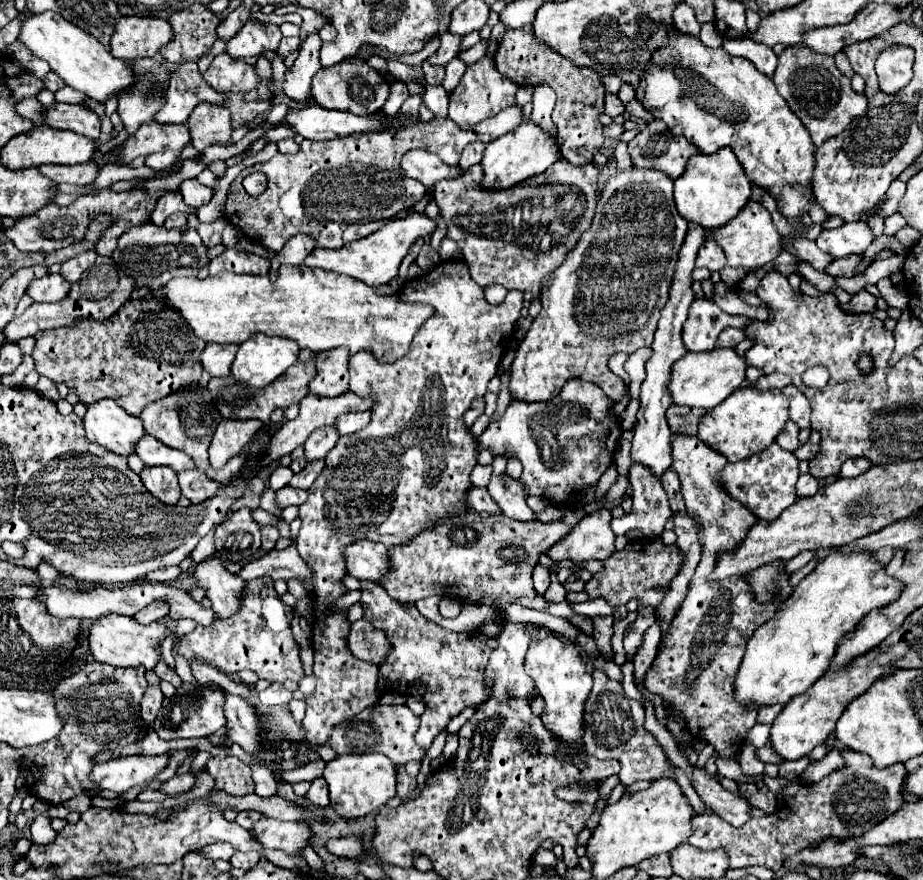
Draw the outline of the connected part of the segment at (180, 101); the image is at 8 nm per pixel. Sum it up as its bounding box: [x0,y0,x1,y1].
[155,62,225,124]

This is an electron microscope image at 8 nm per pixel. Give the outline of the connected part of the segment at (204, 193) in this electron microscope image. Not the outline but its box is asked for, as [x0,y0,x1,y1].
[179,178,213,208]

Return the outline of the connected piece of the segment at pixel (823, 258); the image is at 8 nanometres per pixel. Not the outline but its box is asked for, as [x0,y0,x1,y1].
[791,238,835,270]

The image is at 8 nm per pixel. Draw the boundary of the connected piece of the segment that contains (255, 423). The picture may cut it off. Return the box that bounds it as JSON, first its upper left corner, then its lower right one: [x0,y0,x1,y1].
[209,419,263,468]

